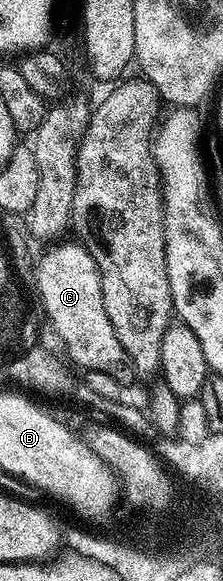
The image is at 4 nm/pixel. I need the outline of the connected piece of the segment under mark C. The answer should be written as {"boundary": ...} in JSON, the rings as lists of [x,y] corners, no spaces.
{"boundary":[[[72,242],[54,246],[54,251],[47,252],[36,264],[36,287],[44,314],[49,319],[53,318],[53,327],[58,337],[69,346],[68,358],[74,364],[82,363],[87,370],[110,375],[113,379],[134,378],[135,372],[127,353],[123,345],[119,345],[119,337],[115,337],[111,321],[107,321],[101,275],[95,261],[80,242]]]}

